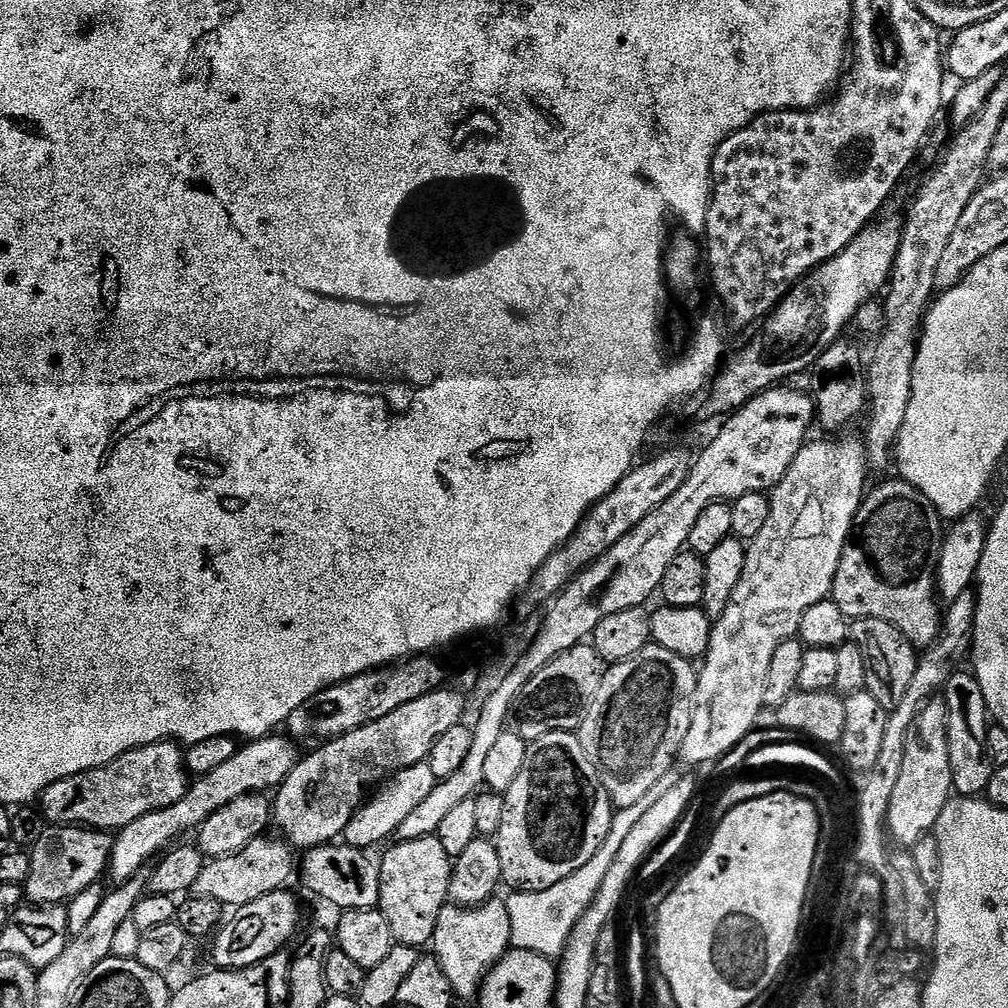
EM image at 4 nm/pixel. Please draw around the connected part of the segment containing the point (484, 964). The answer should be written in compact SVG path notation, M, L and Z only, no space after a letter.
M491 898L471 906L451 902L445 904L438 914L438 926L434 926L430 952L436 957L438 966L442 966L442 974L450 978L453 997L475 1001L482 977L511 948L510 910L503 899Z

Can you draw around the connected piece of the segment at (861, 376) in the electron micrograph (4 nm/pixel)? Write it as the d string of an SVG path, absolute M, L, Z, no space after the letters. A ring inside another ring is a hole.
M841 338L822 353L810 369L812 388L810 395L816 401L815 423L825 428L825 433L836 434L844 428L856 415L863 413L868 400L866 383L866 360L847 338Z

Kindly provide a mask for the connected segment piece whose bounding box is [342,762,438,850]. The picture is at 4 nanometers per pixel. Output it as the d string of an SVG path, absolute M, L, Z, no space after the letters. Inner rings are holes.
M427 762L415 764L401 772L393 772L365 799L360 808L350 818L342 840L351 848L372 850L375 844L384 839L395 837L398 826L429 796L430 790L438 783L434 770L430 770ZM373 795L373 796L372 796Z

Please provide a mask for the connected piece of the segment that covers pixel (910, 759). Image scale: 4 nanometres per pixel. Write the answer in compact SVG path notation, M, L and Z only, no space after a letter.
M932 698L910 722L910 730L906 734L905 758L890 799L887 835L905 846L916 844L918 838L929 835L940 823L942 810L953 796L946 706L943 699Z

